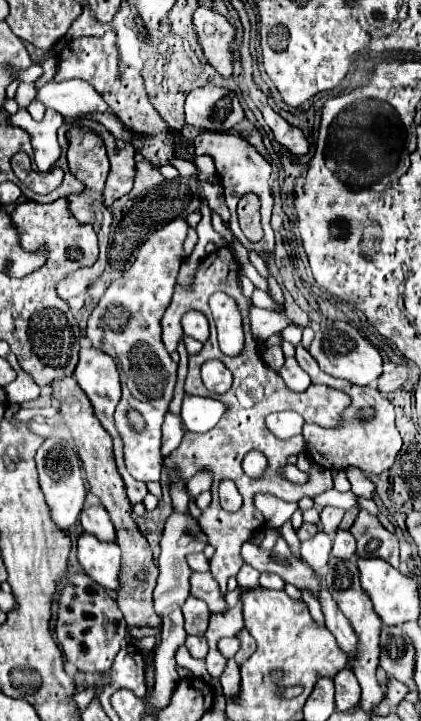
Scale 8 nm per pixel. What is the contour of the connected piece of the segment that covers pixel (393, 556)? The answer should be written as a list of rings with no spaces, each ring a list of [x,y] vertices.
[[[360,511],[350,533],[358,541],[358,557],[380,557],[392,567],[398,567],[398,539],[394,533],[382,527],[378,517],[370,515],[368,511]]]

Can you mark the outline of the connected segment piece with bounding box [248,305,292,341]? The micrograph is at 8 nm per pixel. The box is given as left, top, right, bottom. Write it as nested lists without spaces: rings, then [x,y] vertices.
[[[250,305],[248,311],[250,311],[252,335],[258,341],[266,341],[270,335],[274,335],[276,331],[282,331],[288,323],[292,323],[292,319],[288,319],[286,315],[278,315],[276,311],[258,309],[254,305]]]

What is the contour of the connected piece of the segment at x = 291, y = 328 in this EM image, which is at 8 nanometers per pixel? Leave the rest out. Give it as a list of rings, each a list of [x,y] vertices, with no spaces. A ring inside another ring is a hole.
[[[292,323],[292,325],[288,325],[288,327],[282,331],[282,337],[284,337],[284,341],[290,341],[290,343],[298,345],[300,339],[302,339],[302,327],[296,325],[296,323]]]

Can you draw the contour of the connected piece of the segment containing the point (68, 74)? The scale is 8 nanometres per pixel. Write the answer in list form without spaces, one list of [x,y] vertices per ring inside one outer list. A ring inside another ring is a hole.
[[[108,31],[104,37],[82,37],[74,39],[66,45],[66,49],[58,57],[58,73],[54,81],[66,79],[82,79],[90,83],[98,93],[104,93],[112,87],[118,77],[118,49],[116,49],[116,33]]]

